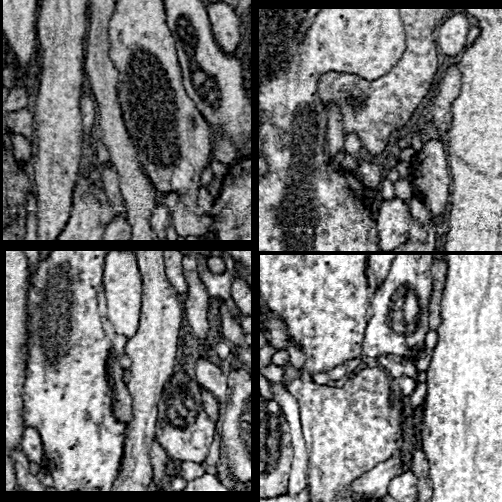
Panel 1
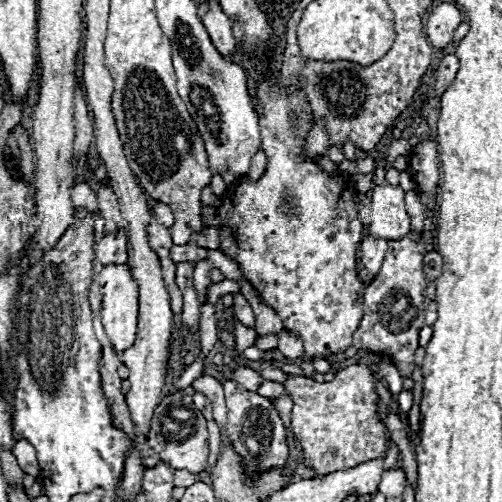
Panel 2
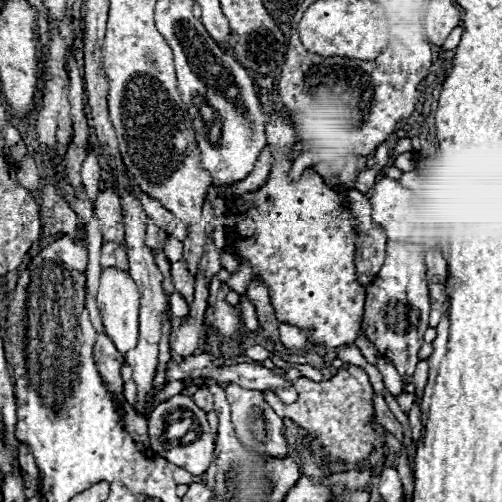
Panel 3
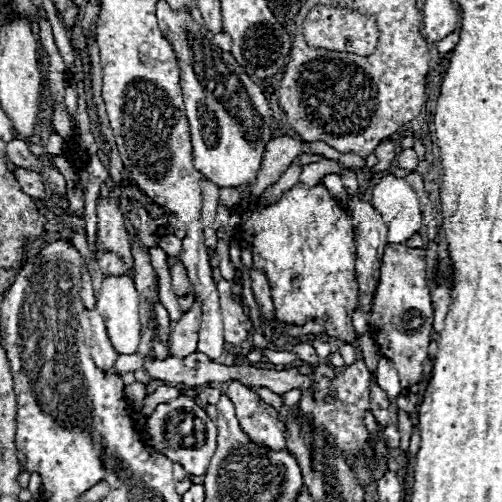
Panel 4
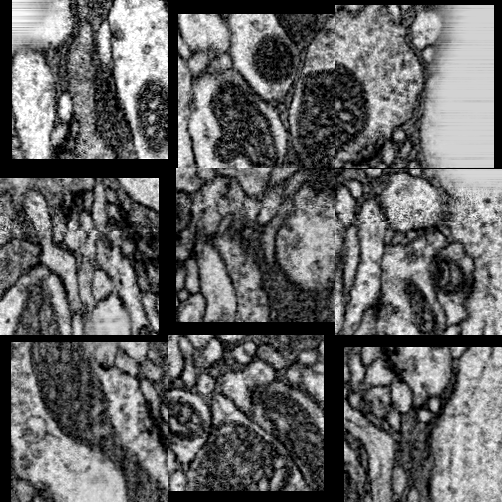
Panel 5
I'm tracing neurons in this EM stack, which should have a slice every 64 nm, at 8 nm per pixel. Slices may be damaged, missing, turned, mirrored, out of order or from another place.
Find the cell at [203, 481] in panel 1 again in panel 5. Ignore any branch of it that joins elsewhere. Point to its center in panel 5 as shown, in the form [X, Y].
[178, 479]

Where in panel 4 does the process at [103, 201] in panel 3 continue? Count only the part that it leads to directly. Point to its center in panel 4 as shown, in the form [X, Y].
[112, 233]

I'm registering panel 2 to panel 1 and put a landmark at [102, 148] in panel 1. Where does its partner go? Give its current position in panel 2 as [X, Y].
[99, 159]

